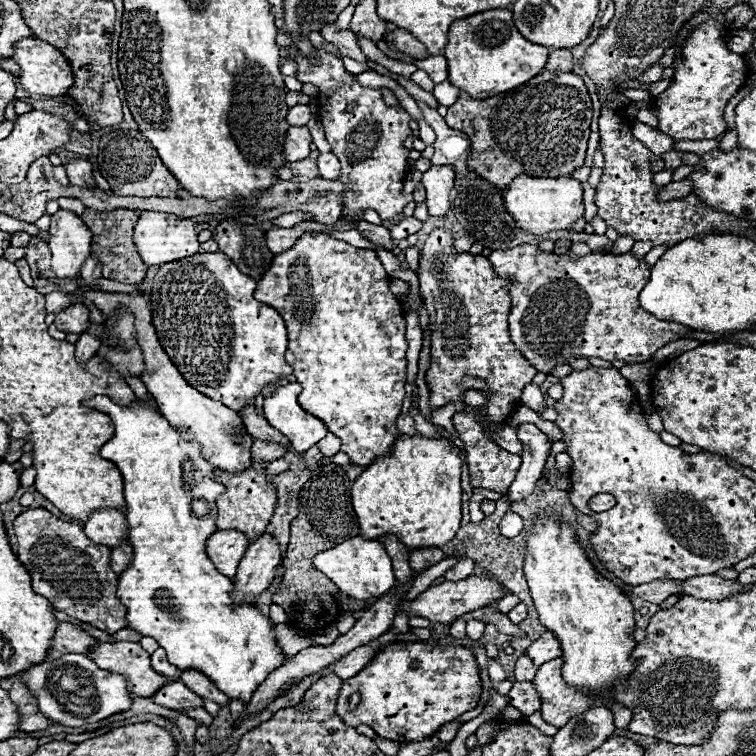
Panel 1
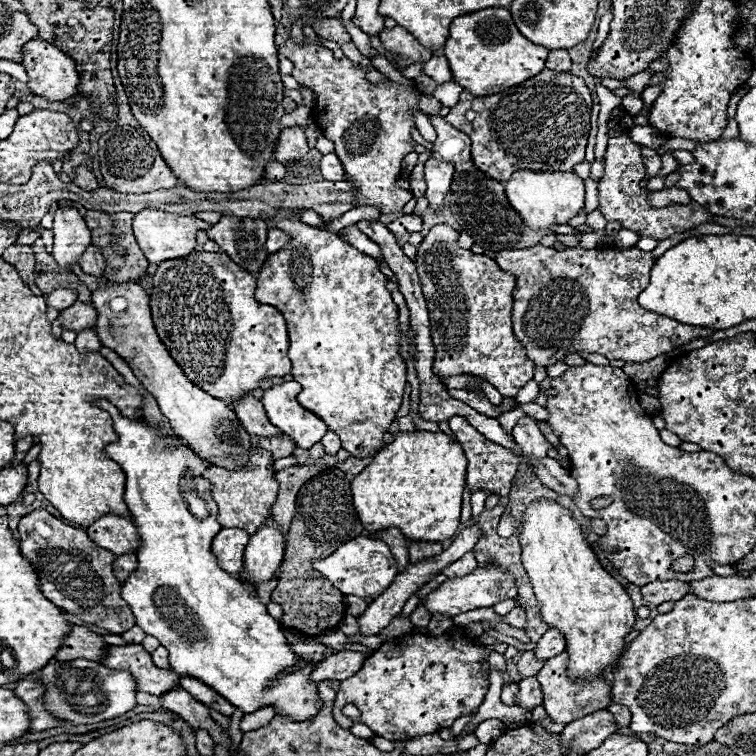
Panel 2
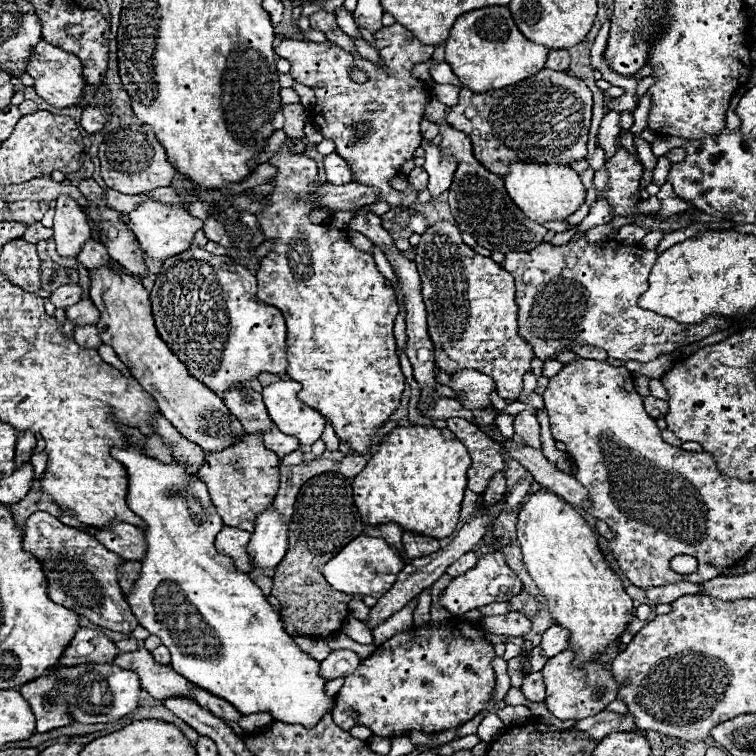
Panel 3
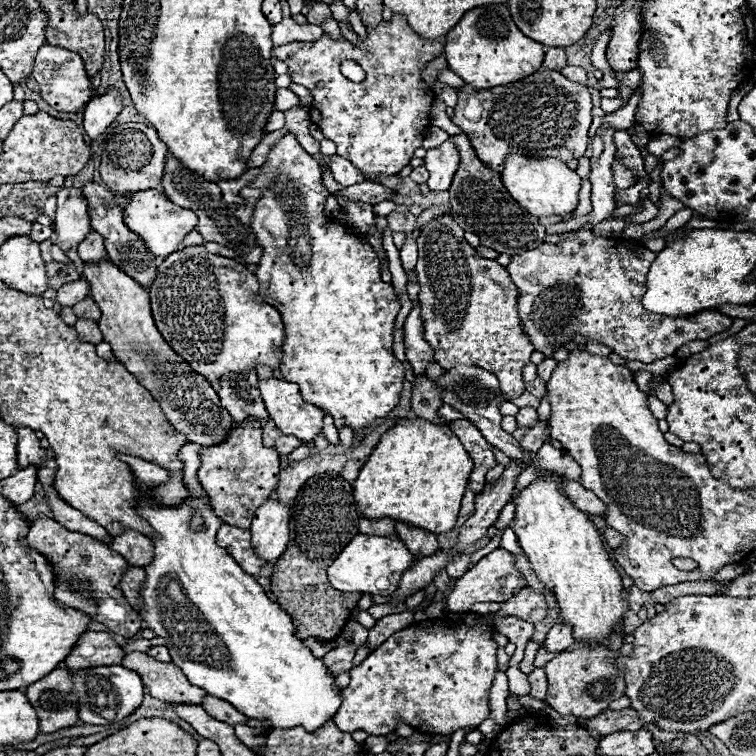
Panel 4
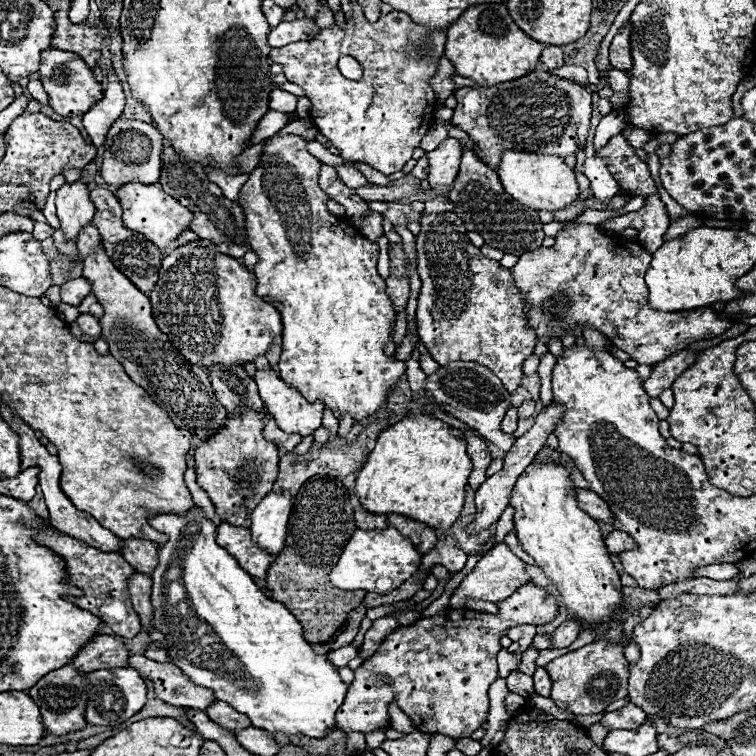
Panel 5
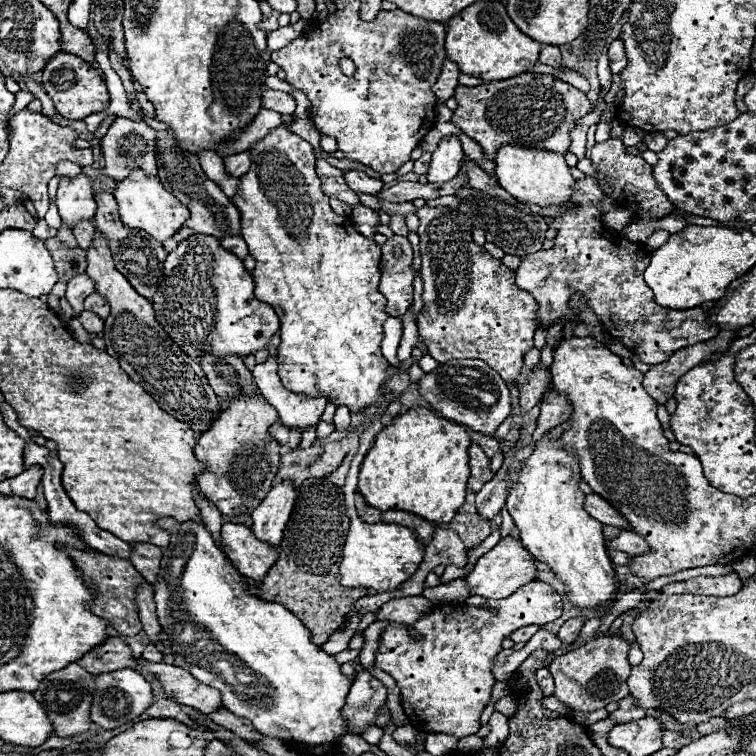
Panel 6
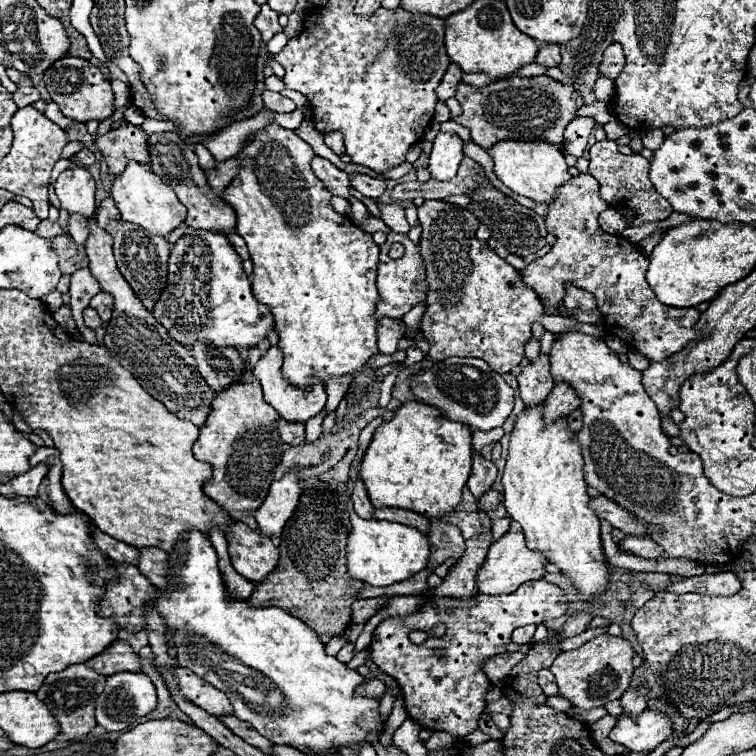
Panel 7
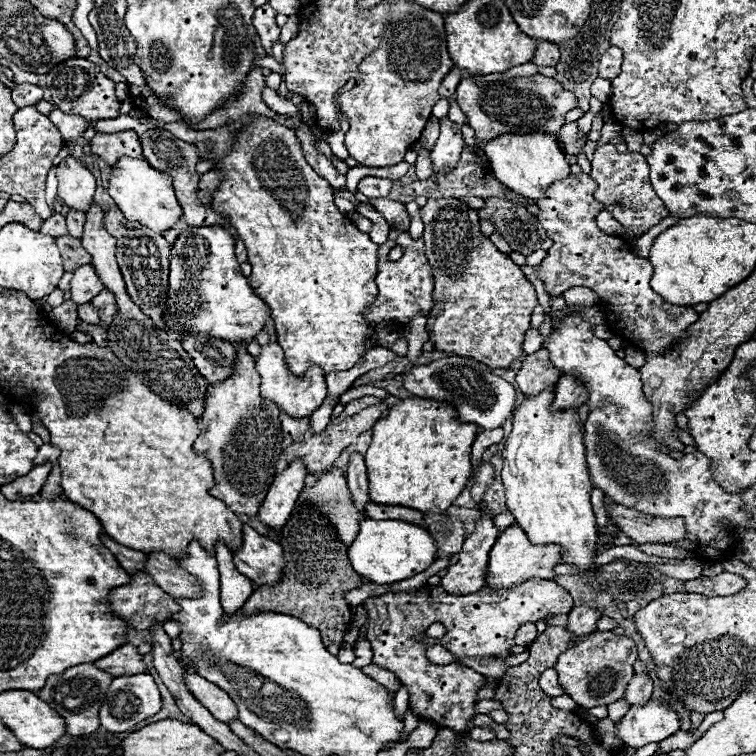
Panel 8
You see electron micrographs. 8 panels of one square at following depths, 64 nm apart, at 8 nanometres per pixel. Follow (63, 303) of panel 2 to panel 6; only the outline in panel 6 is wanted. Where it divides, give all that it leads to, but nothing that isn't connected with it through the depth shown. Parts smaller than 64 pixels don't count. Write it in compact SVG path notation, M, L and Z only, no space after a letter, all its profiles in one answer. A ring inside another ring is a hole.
M84 272L84 274L78 274L74 276L70 282L68 282L68 290L66 290L66 298L76 314L76 318L84 312L84 300L96 292L96 286L94 286L94 280Z

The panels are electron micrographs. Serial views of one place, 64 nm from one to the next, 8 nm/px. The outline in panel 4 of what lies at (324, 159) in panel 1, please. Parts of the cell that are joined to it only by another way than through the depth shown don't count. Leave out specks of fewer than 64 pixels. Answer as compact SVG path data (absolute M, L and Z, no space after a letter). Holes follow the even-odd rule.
M332 156L332 162L328 164L328 168L334 174L334 180L342 186L354 186L354 182L364 182L362 174L358 172L356 166L352 166L352 162L348 162L346 158L340 156Z

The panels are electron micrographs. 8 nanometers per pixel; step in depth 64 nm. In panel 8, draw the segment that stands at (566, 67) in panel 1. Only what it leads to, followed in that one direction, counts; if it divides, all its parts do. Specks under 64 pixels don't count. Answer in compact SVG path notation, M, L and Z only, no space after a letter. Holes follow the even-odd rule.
M540 40L540 42L538 42L538 48L536 48L536 54L534 54L534 58L532 58L532 62L534 62L536 66L556 66L558 56L560 56L558 44Z

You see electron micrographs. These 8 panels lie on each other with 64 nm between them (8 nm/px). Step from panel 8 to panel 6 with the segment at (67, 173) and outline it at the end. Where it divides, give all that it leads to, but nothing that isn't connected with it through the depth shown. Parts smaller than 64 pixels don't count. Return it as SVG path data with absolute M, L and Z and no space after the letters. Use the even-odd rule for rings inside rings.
M82 172L76 178L62 176L56 194L56 206L60 210L60 216L66 220L70 228L78 220L94 218L96 200L92 192L92 180Z

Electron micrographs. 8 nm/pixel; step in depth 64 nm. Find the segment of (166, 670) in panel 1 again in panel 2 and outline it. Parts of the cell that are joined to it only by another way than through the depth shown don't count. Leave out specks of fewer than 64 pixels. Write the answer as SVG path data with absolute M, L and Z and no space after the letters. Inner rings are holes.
M158 646L154 652L152 652L152 658L154 658L154 664L158 668L164 668L164 670L170 670L170 664L168 664L168 650L164 646Z

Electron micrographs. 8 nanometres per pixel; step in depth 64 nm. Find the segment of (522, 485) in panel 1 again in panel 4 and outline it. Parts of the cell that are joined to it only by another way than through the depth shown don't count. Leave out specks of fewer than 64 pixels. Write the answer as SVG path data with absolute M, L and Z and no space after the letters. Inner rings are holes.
M524 406L524 408L520 408L520 412L516 414L516 420L518 420L518 426L532 428L532 426L538 422L536 408L532 408L532 406Z

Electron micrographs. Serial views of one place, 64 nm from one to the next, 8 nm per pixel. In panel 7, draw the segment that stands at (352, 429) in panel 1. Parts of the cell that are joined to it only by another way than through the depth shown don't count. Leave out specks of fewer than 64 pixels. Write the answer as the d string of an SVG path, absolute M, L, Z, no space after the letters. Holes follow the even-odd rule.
M268 124L244 144L238 152L242 170L232 178L232 182L222 192L236 212L236 234L242 236L250 250L250 260L254 264L252 272L252 290L258 302L268 304L274 314L276 332L280 336L278 348L284 352L282 374L290 380L292 386L308 388L308 378L316 376L326 384L332 376L354 374L354 382L348 388L346 398L364 398L370 392L370 382L376 376L376 370L366 368L368 358L378 354L376 344L376 324L374 318L378 290L376 290L376 266L378 266L378 246L372 242L372 236L362 232L352 224L348 216L338 214L326 190L324 182L318 180L310 168L314 152L312 148L296 136L294 130L280 128L278 124ZM412 338L412 345L407 349L407 357L404 361L404 364L408 367L413 366L414 364L421 361L421 358L424 358L423 352L416 345L417 338Z

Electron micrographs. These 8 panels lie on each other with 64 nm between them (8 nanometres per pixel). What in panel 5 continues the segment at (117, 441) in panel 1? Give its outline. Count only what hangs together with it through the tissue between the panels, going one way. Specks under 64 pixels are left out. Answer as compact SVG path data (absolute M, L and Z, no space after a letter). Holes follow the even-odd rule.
M192 508L186 516L174 516L174 514L160 514L160 516L152 516L150 518L150 524L160 530L160 532L166 532L168 534L168 542L164 546L160 546L160 552L158 552L158 566L152 574L152 606L154 606L154 626L156 630L160 630L162 634L166 634L166 640L168 644L172 644L176 650L170 650L170 658L172 662L182 668L190 680L198 686L206 686L210 690L214 690L216 698L230 704L236 712L240 714L246 714L250 720L252 720L252 726L254 728L262 728L270 734L302 734L302 736L308 736L308 738L324 738L330 730L336 728L336 710L342 706L344 702L344 696L346 696L346 690L348 690L348 684L344 684L338 676L338 670L334 668L332 662L328 662L326 656L318 656L314 654L312 646L304 640L304 630L302 630L302 624L294 618L294 614L290 614L282 604L278 602L272 602L268 600L260 590L258 586L252 582L252 576L248 576L240 566L238 562L224 550L216 544L216 526L204 518L202 510L200 508Z

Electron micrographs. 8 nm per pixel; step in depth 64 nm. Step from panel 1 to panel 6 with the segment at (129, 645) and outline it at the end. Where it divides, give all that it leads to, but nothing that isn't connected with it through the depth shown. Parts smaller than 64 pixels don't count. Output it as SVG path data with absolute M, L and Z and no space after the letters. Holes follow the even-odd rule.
M142 658L138 662L142 662L146 670L150 670L154 676L158 676L158 680L164 686L164 692L176 704L196 708L204 714L210 714L218 708L224 708L220 692L194 680L190 672L186 672L178 666L172 666L172 664L164 664L164 662L154 664L154 662L146 662Z

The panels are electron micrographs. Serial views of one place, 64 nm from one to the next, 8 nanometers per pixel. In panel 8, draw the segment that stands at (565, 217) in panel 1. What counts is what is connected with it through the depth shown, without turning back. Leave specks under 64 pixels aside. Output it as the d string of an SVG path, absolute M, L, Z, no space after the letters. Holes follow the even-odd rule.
M500 134L500 138L486 142L484 152L490 160L494 176L512 192L532 200L542 198L552 182L570 176L570 164L566 162L562 148L552 134Z

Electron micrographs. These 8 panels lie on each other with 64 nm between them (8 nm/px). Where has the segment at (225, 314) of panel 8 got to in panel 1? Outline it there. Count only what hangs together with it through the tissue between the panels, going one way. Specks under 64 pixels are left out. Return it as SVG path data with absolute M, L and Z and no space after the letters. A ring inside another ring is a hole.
M198 252L194 258L160 266L150 294L152 324L170 360L176 364L186 382L232 410L242 410L256 398L256 392L260 392L262 386L292 374L292 366L284 358L288 348L286 324L272 306L254 300L254 288L256 280L242 274L226 254Z

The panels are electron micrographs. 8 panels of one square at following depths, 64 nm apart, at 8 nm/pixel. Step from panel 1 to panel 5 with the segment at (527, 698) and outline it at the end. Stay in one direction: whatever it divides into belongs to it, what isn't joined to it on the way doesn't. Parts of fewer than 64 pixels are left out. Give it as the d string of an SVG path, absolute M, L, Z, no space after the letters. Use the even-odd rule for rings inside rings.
M536 668L536 672L534 672L532 678L534 678L534 690L536 690L536 694L550 696L552 682L550 682L550 676L548 676L546 668Z

